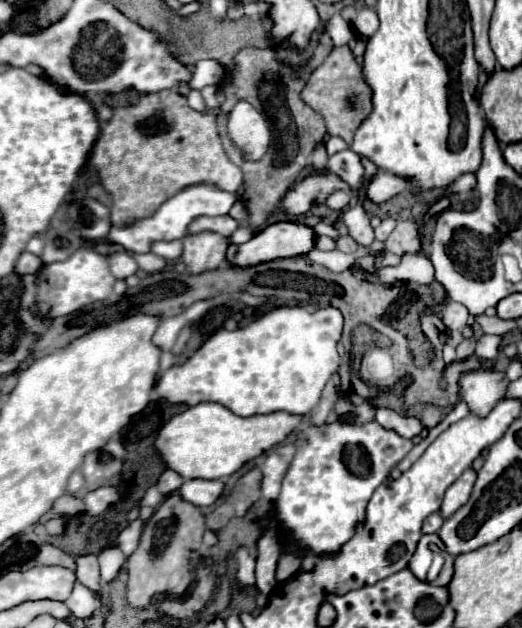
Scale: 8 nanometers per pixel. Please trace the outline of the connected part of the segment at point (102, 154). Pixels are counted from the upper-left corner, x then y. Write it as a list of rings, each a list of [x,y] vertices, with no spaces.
[[[177,90],[143,94],[137,106],[113,110],[113,118],[101,126],[99,140],[91,150],[91,164],[99,170],[101,184],[113,198],[111,222],[115,226],[127,226],[139,218],[149,218],[163,202],[167,202],[167,198],[173,198],[179,190],[187,186],[211,182],[211,186],[219,186],[219,190],[237,192],[243,182],[241,168],[225,156],[215,126],[215,116],[191,110],[187,106],[187,100],[179,96]]]

